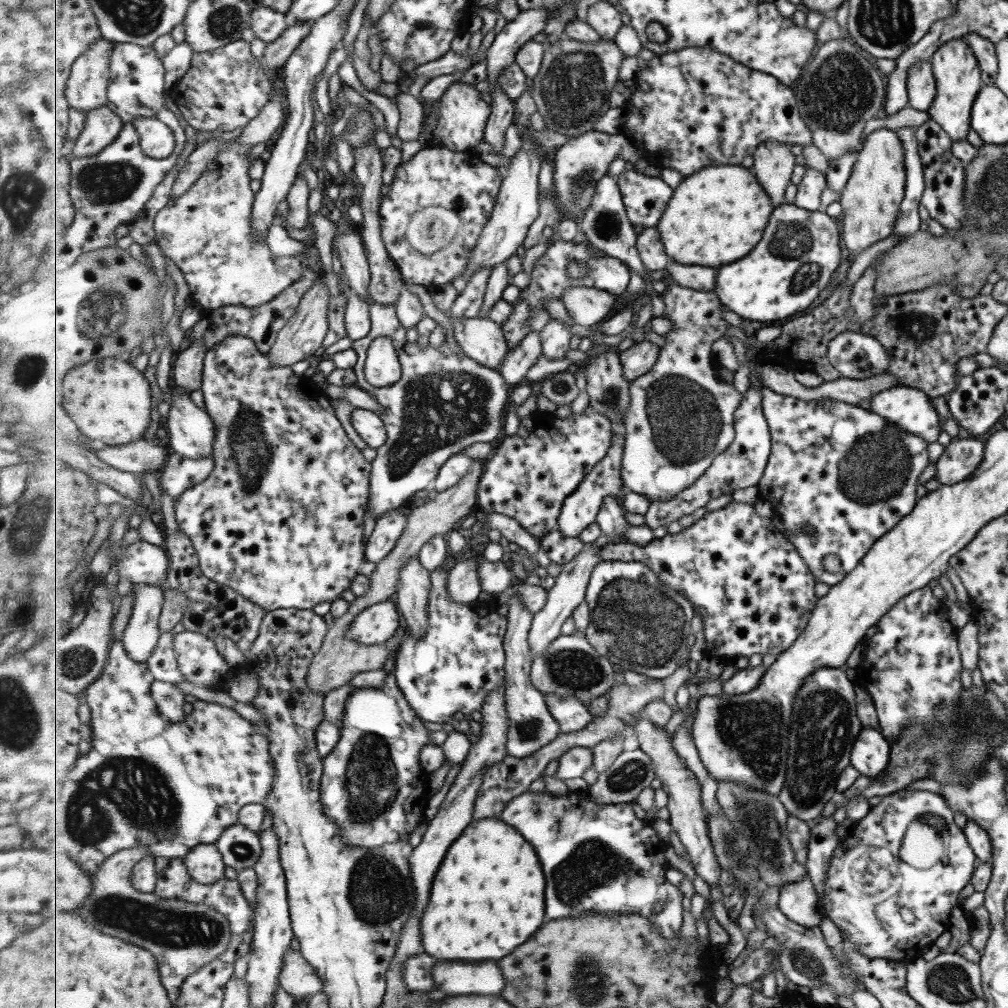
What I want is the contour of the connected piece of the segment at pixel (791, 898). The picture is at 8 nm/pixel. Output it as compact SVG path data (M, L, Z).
M809 876L803 881L789 883L780 888L778 906L789 919L798 922L803 927L818 927L823 917L819 909L819 898L816 886Z

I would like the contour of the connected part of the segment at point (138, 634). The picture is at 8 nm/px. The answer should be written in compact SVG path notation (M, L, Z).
M151 583L134 584L134 609L129 624L127 625L123 642L128 649L129 656L137 662L147 663L152 658L156 646L160 642L160 614L165 602L165 589Z

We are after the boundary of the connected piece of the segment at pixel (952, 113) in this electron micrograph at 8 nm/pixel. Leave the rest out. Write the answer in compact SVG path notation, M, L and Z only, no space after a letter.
M963 38L952 39L937 47L929 59L935 79L935 96L928 106L928 118L936 122L943 132L955 142L966 138L970 129L970 112L973 99L982 87L977 61Z

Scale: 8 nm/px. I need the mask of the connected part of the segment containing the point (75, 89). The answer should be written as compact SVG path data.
M101 36L83 56L77 58L70 78L64 84L63 108L74 108L88 113L94 108L106 106L112 78L109 62L115 46L115 42Z

